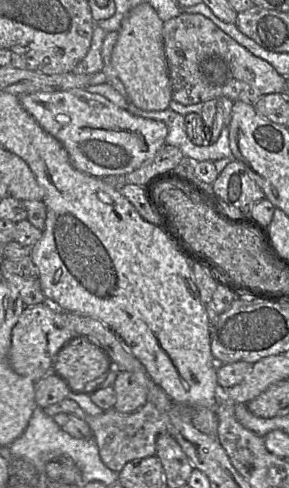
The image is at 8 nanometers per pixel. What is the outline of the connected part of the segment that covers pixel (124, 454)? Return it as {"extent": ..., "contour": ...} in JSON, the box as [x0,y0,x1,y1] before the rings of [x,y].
{"extent":[45,378,171,472],"contour":[[[147,378],[149,399],[147,403],[132,413],[121,413],[114,408],[100,415],[87,414],[75,401],[65,398],[55,404],[46,406],[45,413],[55,416],[58,413],[73,414],[86,421],[93,433],[102,462],[112,471],[120,472],[127,462],[134,459],[154,456],[156,441],[160,434],[169,433],[171,400],[167,393]]]}

